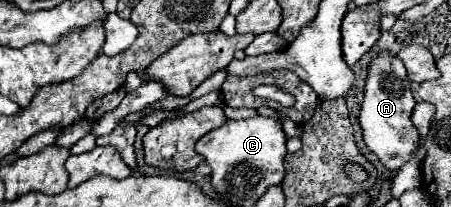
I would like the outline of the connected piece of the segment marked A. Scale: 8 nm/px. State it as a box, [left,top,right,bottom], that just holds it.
[359,50,419,170]

